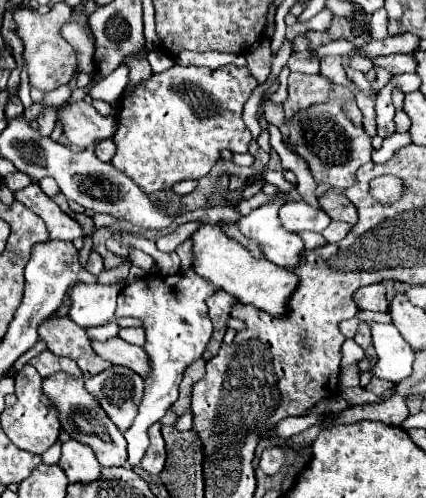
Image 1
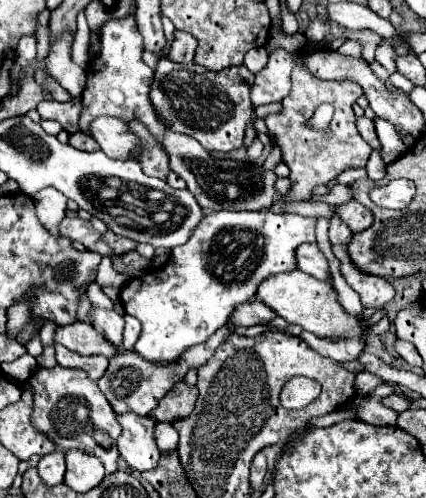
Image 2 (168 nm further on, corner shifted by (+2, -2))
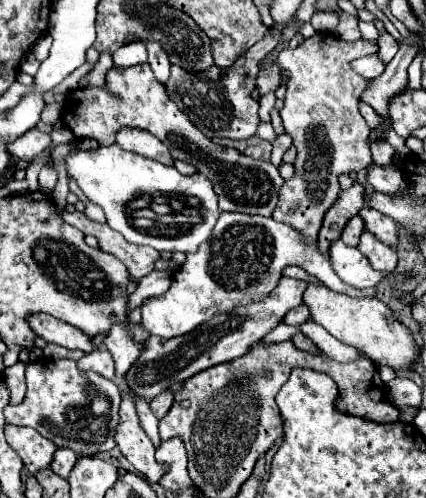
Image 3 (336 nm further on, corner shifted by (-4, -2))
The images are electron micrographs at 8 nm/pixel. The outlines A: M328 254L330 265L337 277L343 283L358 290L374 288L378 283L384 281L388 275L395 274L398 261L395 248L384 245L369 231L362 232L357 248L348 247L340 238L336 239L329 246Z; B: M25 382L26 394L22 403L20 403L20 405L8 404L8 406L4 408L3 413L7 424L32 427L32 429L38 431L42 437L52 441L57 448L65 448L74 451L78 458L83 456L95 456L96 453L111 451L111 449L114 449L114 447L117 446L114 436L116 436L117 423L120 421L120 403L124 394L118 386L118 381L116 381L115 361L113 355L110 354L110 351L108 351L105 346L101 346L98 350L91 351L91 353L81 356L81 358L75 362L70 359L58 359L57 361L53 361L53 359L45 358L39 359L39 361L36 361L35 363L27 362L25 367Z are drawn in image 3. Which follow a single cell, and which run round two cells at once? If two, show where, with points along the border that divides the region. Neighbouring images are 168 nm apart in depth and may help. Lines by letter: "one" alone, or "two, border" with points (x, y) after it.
A: two, border (357, 248), (375, 270), (381, 271), (386, 276)
B: two, border (75, 362), (81, 370), (91, 370), (105, 378), (115, 380)

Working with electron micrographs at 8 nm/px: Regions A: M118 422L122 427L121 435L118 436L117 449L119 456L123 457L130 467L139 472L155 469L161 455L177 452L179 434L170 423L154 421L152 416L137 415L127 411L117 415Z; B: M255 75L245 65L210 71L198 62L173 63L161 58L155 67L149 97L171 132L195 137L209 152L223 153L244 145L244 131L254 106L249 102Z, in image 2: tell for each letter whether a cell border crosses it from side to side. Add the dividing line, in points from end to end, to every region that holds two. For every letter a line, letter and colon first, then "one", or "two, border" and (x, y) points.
A: two, border (156, 423), (153, 428), (154, 444), (162, 454)
B: one

